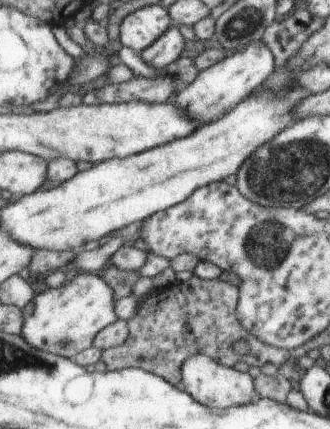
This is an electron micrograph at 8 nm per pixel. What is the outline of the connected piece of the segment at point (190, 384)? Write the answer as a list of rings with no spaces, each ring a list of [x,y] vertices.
[[[197,354],[182,368],[182,380],[179,385],[199,402],[215,409],[226,409],[253,402],[257,398],[257,388],[251,374],[240,372],[237,368],[224,365],[211,355]]]

